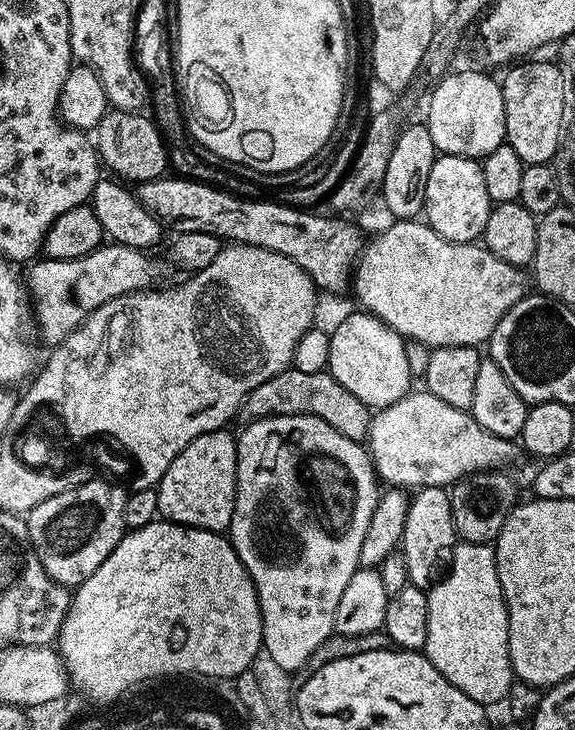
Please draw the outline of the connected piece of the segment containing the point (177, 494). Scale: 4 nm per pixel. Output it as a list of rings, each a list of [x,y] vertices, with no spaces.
[[[231,431],[202,434],[176,455],[156,488],[160,516],[174,524],[227,533],[236,497],[236,441]]]

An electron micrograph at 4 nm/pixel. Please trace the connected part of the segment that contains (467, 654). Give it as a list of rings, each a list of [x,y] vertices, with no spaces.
[[[457,543],[452,549],[450,568],[451,564],[452,573],[428,592],[428,633],[423,651],[462,694],[491,706],[495,700],[507,697],[514,679],[508,653],[508,611],[496,573],[495,547]]]

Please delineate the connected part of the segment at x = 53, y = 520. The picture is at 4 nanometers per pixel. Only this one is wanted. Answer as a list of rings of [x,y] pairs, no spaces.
[[[88,478],[78,487],[66,490],[54,498],[46,498],[46,502],[27,512],[27,543],[53,584],[79,586],[83,580],[90,578],[90,574],[94,574],[94,570],[98,570],[98,566],[102,566],[102,562],[106,562],[106,558],[112,553],[114,546],[118,546],[126,531],[122,518],[125,495],[125,489],[119,483],[109,482],[104,478]]]

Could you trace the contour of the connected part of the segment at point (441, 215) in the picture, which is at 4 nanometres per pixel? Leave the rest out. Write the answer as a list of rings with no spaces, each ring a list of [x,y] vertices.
[[[437,155],[426,182],[423,215],[438,235],[455,244],[479,241],[493,207],[490,194],[486,194],[484,169],[473,157]]]

